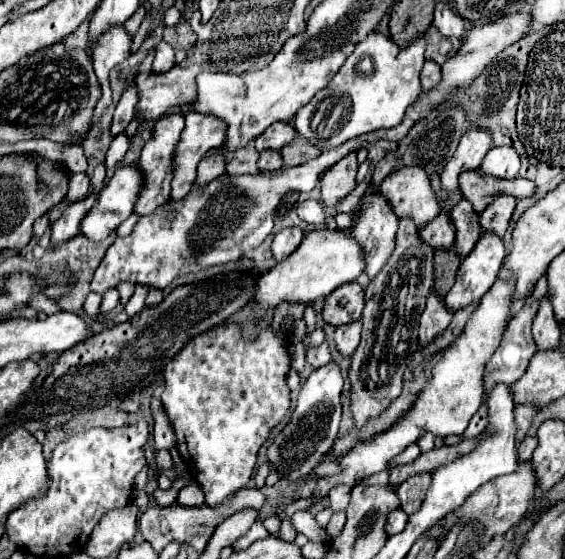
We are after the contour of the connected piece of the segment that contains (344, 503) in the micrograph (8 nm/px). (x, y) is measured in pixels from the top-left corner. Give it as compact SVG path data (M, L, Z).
M338 484L338 486L334 486L334 488L328 492L328 500L330 500L332 512L340 512L340 510L347 508L350 501L350 490L352 490L351 486Z

